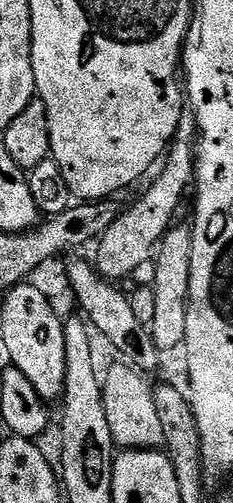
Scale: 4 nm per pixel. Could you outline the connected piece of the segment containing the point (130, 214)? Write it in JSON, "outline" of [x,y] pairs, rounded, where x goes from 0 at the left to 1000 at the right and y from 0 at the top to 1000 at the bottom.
{"outline":[[[785,270],[755,272],[708,308],[708,320],[678,332],[682,348],[652,358],[648,372],[549,417],[541,412],[515,421],[502,437],[485,437],[485,445],[468,445],[442,471],[421,475],[429,499],[416,501],[416,513],[403,519],[403,527],[446,553],[464,557],[554,553],[601,523],[657,513],[682,479],[755,439],[751,423],[764,421],[768,408],[785,402],[785,384],[798,378],[807,384],[824,368],[837,352],[841,312],[845,298],[824,276],[815,282]]]}

